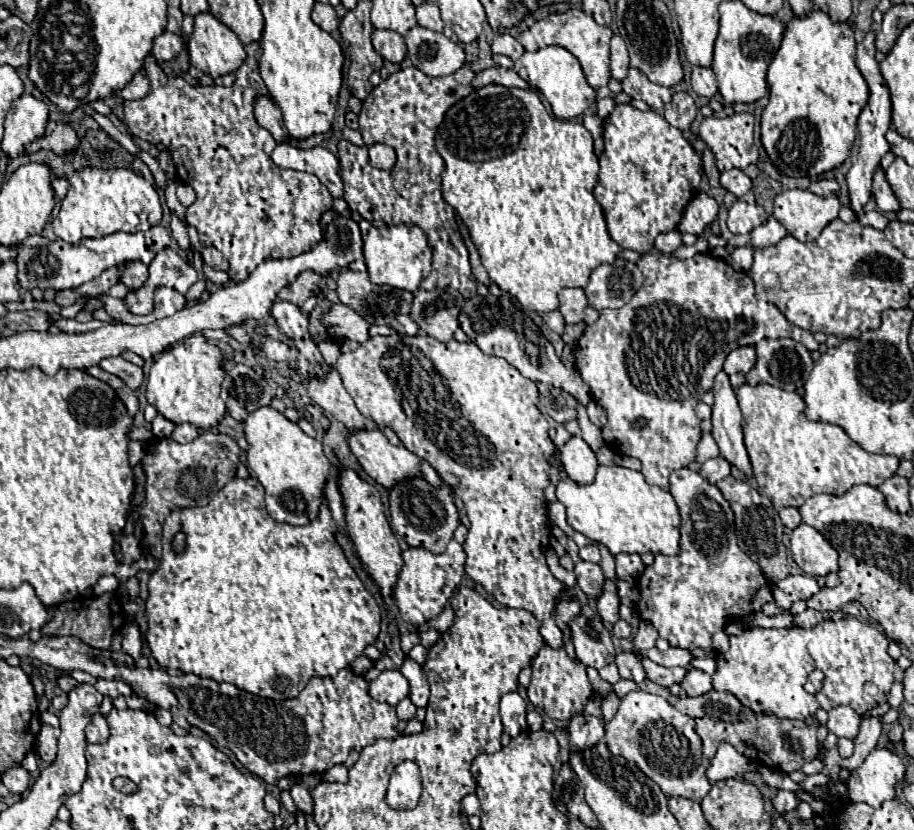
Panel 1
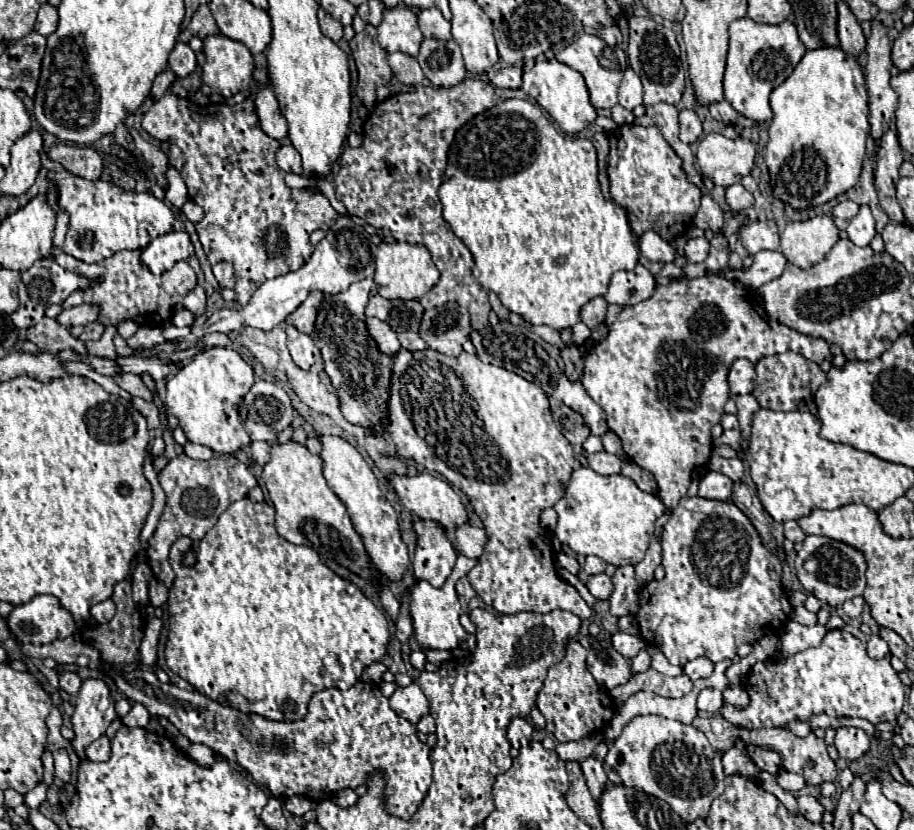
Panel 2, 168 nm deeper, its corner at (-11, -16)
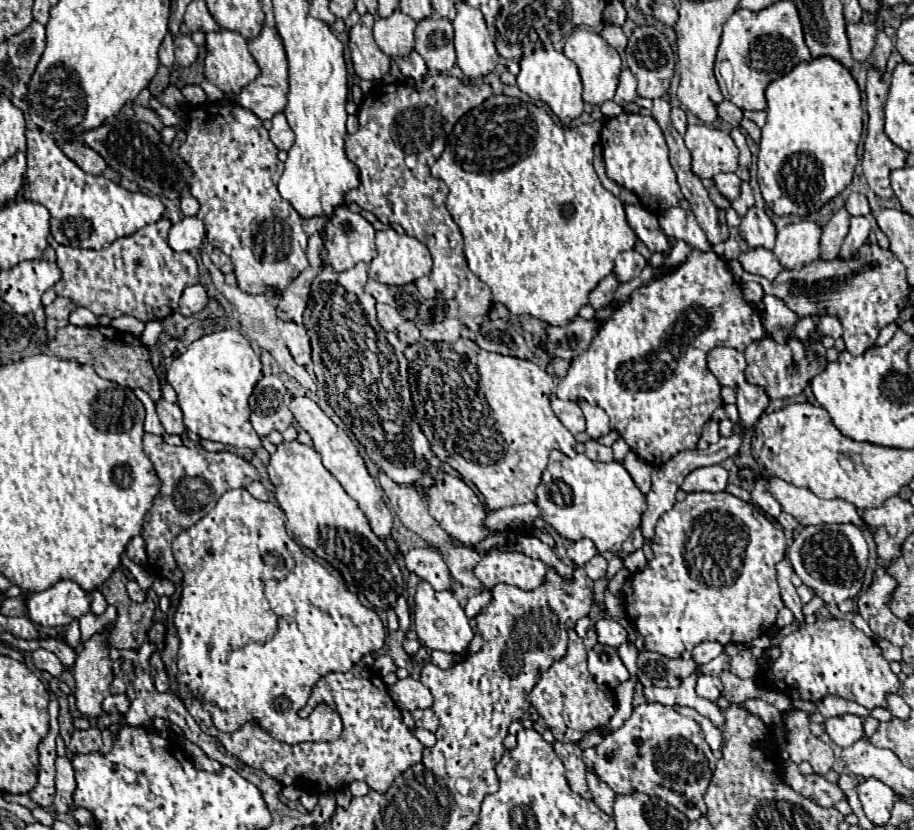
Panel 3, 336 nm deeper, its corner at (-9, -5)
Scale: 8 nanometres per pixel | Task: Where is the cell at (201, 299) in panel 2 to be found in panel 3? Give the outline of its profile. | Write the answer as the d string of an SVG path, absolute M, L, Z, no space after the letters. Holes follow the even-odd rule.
M189 285L183 295L181 295L181 301L179 301L179 309L181 309L181 315L189 317L189 315L195 315L199 313L205 305L207 305L207 291L203 285Z

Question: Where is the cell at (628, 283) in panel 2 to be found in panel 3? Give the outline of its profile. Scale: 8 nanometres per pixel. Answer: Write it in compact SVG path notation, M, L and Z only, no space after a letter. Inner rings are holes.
M635 249L633 251L625 251L625 253L617 255L613 275L617 277L619 283L627 283L627 281L639 277L639 273L643 271L645 265L647 265L647 261L645 261L645 257L641 253L637 253Z

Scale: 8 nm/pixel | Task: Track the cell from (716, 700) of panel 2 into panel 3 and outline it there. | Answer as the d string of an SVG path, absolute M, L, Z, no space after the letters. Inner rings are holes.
M699 675L697 679L697 695L707 699L707 701L717 701L717 697L721 695L723 685L719 677L713 675Z

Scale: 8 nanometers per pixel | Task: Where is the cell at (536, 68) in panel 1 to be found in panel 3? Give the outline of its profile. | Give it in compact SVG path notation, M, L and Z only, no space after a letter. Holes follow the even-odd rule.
M529 37L523 38L523 55L519 63L521 71L517 75L517 85L531 99L539 99L551 107L551 111L561 119L561 123L571 123L583 113L583 83L579 71L571 59L555 49L544 49L540 39L532 42Z

